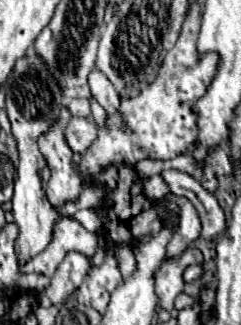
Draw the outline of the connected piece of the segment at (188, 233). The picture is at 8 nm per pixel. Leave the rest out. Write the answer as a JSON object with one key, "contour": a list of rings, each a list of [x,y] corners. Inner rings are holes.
{"contour":[[[171,194],[171,198],[175,198],[175,202],[179,202],[181,214],[179,214],[179,230],[175,230],[175,238],[171,240],[171,246],[167,246],[167,256],[179,258],[183,254],[183,250],[201,236],[201,222],[199,222],[197,210],[193,208],[193,204],[187,198],[177,198],[173,194]]]}

